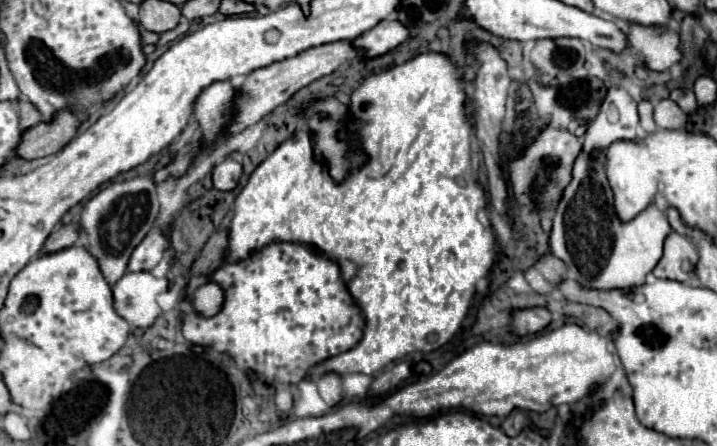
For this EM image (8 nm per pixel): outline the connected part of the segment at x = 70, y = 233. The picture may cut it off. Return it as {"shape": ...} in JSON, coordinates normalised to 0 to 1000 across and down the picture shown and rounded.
{"shape":[[[100,502],[100,507],[86,507],[86,511],[75,516],[75,520],[67,529],[67,538],[64,538],[59,565],[61,565],[61,570],[73,570],[73,565],[81,565],[81,561],[98,556],[100,547],[109,543],[109,529],[112,529],[112,516],[109,516],[106,502]]]}

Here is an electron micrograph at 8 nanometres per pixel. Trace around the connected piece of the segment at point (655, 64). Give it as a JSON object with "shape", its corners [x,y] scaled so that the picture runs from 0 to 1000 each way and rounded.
{"shape":[[[884,58],[873,67],[879,108],[890,112],[898,130],[898,143],[909,157],[932,157],[951,126],[946,112],[946,72],[929,58]]]}

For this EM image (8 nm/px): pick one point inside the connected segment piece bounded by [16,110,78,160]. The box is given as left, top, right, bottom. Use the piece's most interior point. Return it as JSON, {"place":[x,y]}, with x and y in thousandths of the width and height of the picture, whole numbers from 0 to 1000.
{"place":[60,314]}

